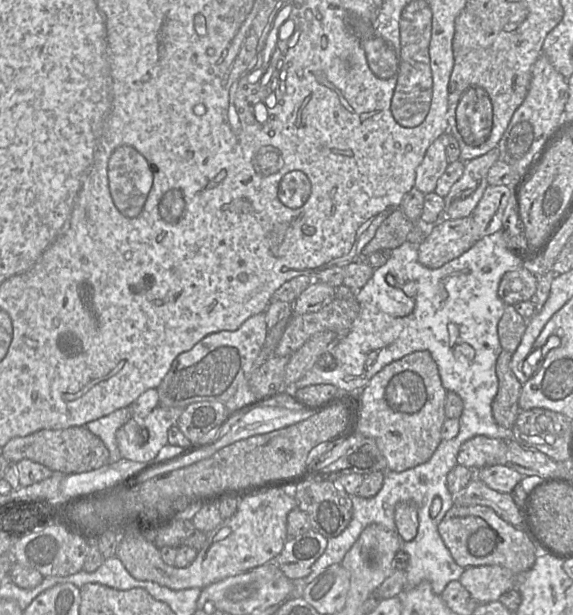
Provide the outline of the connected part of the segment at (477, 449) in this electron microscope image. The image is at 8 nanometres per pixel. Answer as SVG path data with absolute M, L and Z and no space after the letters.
M484 435L474 436L461 445L457 462L473 470L502 465L508 449L508 441Z

